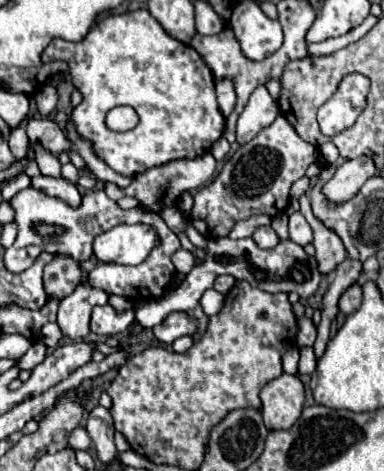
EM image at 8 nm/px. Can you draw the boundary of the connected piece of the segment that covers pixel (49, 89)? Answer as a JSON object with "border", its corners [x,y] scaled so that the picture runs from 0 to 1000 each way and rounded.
{"border":[[[117,178],[96,200],[91,200],[91,217],[96,217],[96,234],[122,246],[133,234],[143,234],[148,221],[148,187],[138,178]]]}

